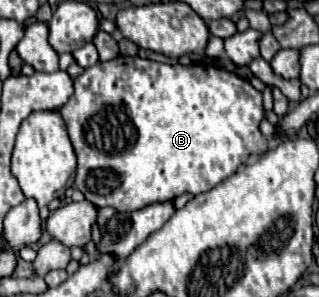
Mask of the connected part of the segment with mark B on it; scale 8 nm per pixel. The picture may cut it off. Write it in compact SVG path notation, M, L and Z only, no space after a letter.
M119 55L107 63L97 63L89 69L85 69L83 75L75 79L75 93L73 97L59 109L67 131L69 139L75 147L77 153L77 175L75 175L75 187L85 195L87 201L91 201L97 207L113 207L117 211L137 211L143 209L151 203L165 203L171 201L183 193L203 193L209 191L211 187L219 185L225 177L233 175L243 161L247 161L251 155L263 155L263 151L269 149L267 137L259 131L259 123L265 119L265 109L263 109L263 97L261 91L257 91L249 81L237 77L235 73L221 69L217 65L207 65L207 63L193 63L193 65L165 65L157 63L151 59L141 59L141 57L129 57L129 55Z

